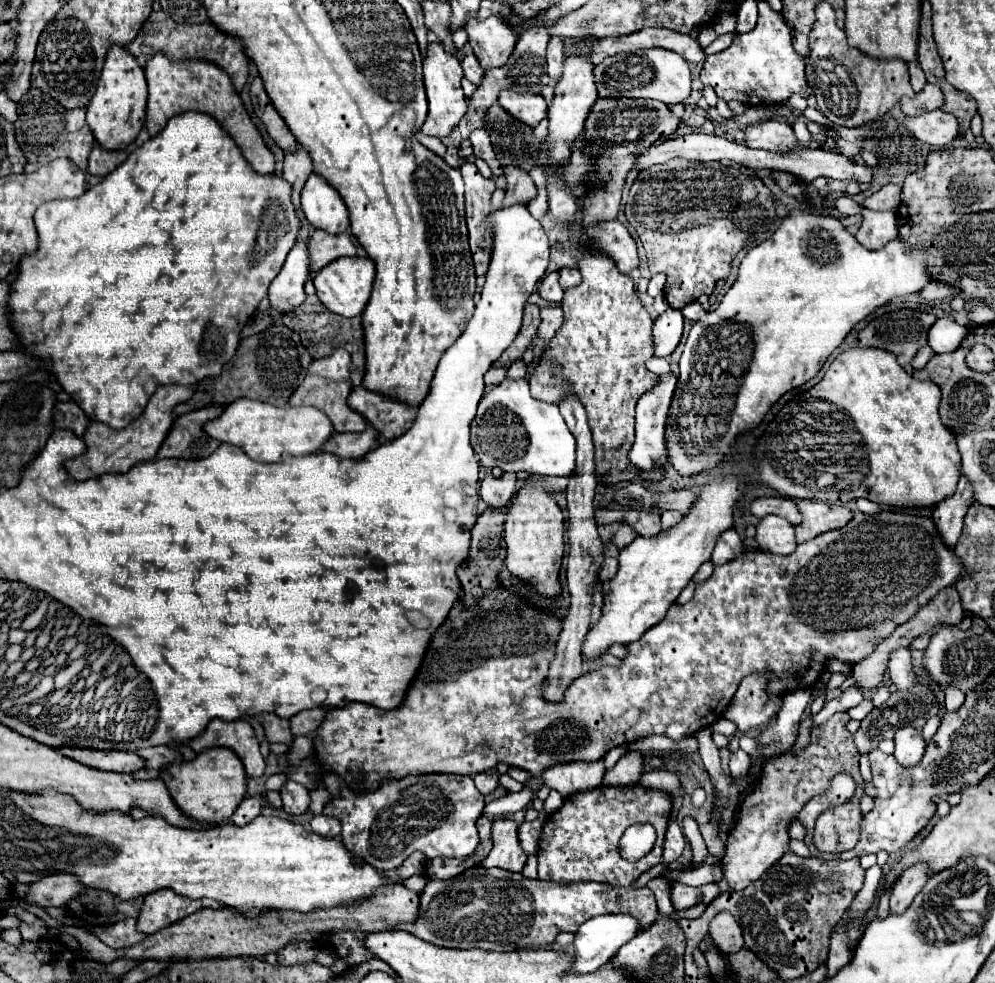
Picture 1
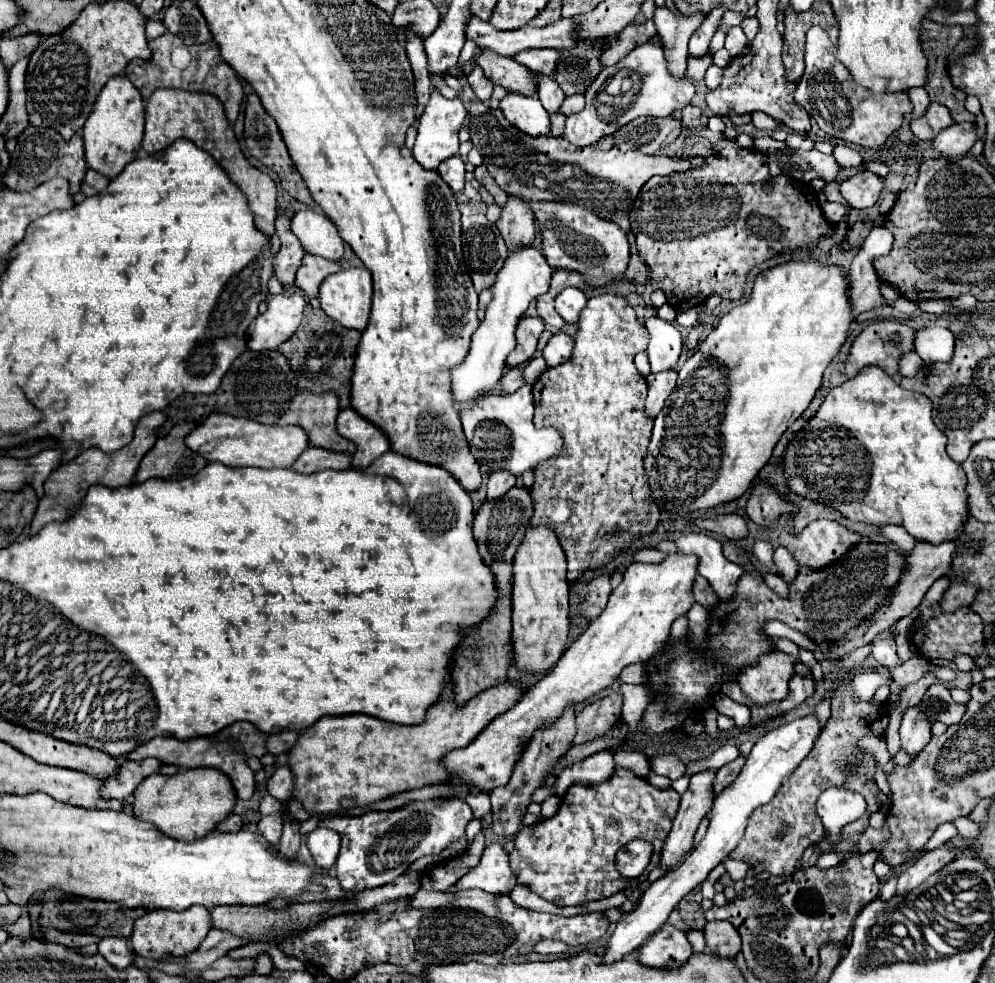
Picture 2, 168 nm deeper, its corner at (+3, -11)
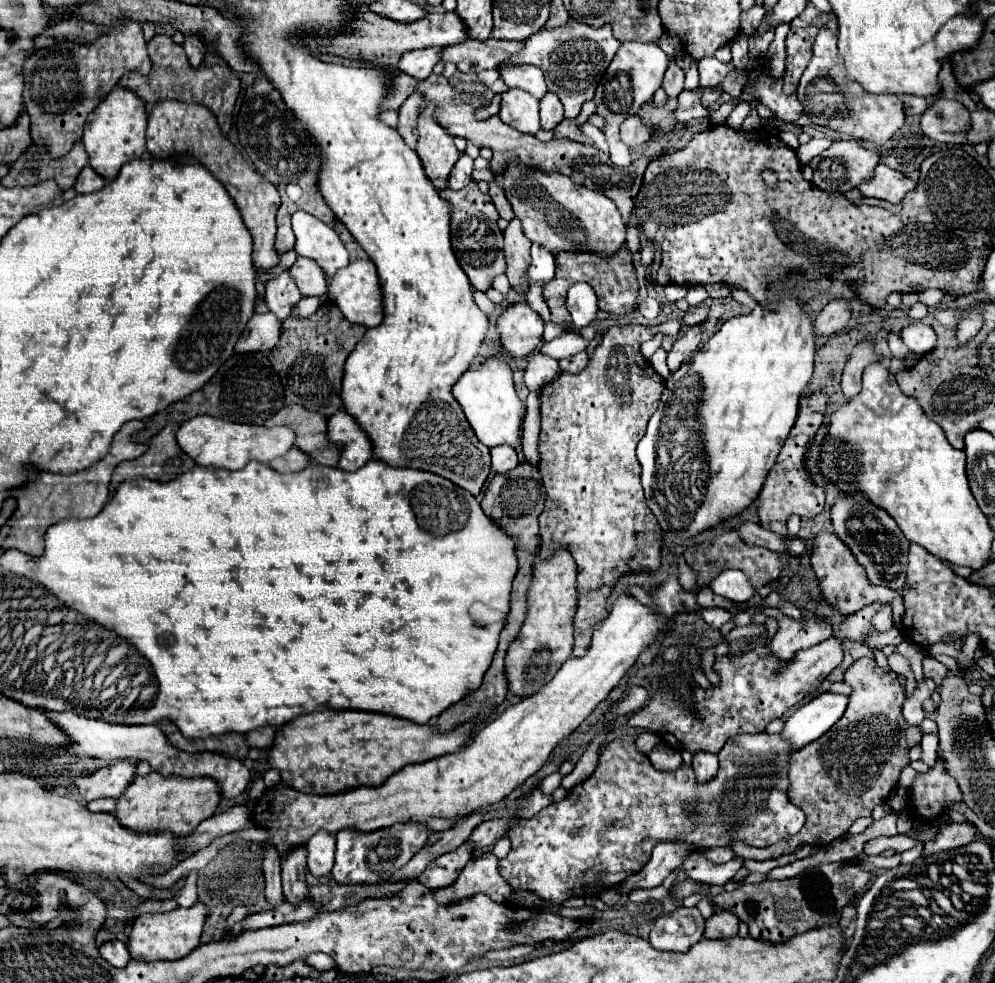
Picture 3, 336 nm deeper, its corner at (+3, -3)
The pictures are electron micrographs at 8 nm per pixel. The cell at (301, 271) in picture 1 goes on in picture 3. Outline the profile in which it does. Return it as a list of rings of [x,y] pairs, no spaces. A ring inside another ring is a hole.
[[[255,313],[241,339],[235,345],[237,353],[255,353],[255,351],[271,351],[281,337],[281,321],[275,313]]]

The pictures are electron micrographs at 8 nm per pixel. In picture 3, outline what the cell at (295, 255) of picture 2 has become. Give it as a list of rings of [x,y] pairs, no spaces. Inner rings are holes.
[[[289,269],[267,281],[267,287],[265,287],[265,303],[281,319],[285,319],[285,317],[291,315],[291,307],[301,297],[303,295],[299,293],[297,285],[293,283],[293,277],[289,275]]]

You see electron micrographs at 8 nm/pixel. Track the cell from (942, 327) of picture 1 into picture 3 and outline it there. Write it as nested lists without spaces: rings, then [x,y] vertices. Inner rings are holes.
[[[921,321],[911,323],[909,327],[905,327],[901,331],[901,339],[917,355],[925,355],[937,345],[937,333],[933,331],[931,325],[925,325]]]

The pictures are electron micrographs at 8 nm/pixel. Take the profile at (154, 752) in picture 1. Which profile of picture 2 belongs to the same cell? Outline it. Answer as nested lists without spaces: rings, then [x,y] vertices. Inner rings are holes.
[[[141,759],[141,761],[121,761],[121,767],[115,775],[109,775],[103,781],[101,787],[101,797],[103,799],[127,799],[129,795],[133,795],[135,787],[149,777],[151,773],[155,773],[161,767],[161,763],[157,759]]]

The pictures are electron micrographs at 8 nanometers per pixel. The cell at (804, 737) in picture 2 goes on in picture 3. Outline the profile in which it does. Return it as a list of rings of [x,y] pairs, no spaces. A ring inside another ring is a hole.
[[[823,693],[791,713],[785,719],[783,731],[779,735],[791,751],[799,751],[801,747],[813,743],[823,733],[827,733],[841,719],[845,707],[847,695]]]

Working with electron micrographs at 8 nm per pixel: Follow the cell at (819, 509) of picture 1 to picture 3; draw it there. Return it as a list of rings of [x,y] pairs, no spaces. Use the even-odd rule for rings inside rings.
[[[821,531],[813,543],[811,543],[811,567],[819,579],[819,587],[821,593],[825,595],[827,603],[831,603],[833,607],[837,607],[837,611],[841,615],[851,615],[863,607],[867,607],[873,601],[893,601],[895,593],[887,587],[873,587],[873,583],[869,583],[869,579],[865,579],[865,569],[861,567],[861,563],[857,563],[855,555],[849,551],[849,547],[845,547],[845,543],[841,543],[841,539],[835,533],[829,531]]]

